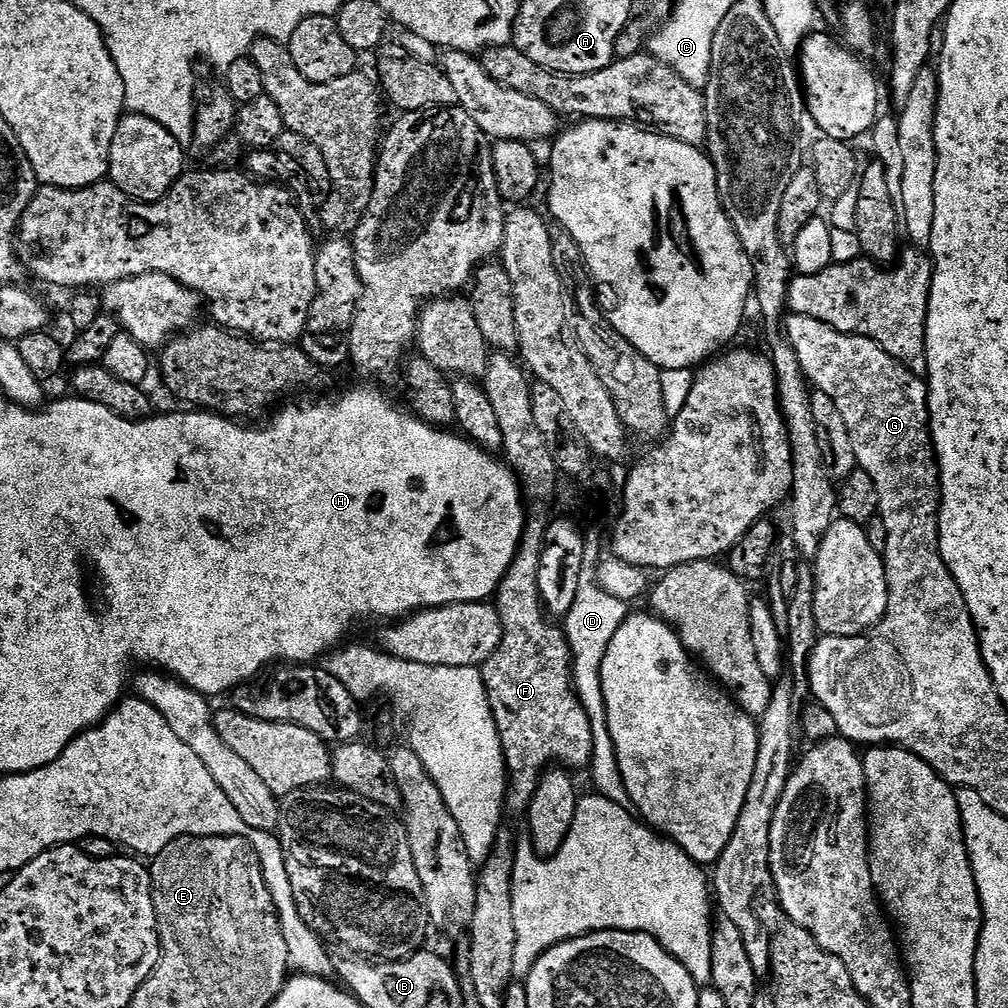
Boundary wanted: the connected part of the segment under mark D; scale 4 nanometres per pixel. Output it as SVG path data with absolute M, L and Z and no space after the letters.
M593 558L584 559L580 569L578 592L574 604L564 617L565 636L572 654L572 679L576 696L583 704L591 722L591 734L594 740L592 762L588 772L596 786L595 791L607 800L622 806L633 813L635 808L629 796L628 788L622 782L621 772L617 766L616 751L609 736L608 723L605 718L605 700L601 686L601 664L609 648L610 640L617 633L618 627L628 615L627 603L617 600L604 592L597 584L597 566L599 561Z

